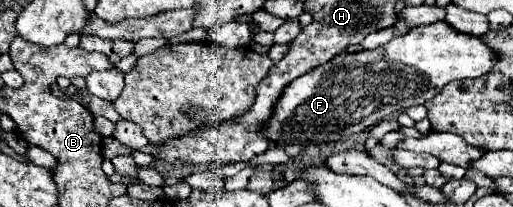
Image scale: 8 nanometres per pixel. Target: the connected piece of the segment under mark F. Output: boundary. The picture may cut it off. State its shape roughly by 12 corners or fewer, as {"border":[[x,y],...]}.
{"border":[[444,21],[292,81],[268,139],[340,141],[496,63]]}

